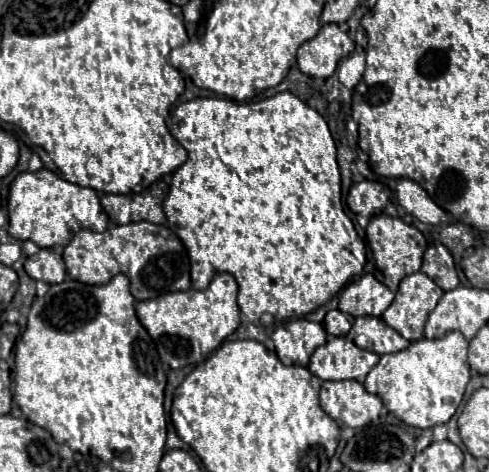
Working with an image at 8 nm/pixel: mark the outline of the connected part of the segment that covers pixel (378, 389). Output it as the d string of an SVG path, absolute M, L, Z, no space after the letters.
M451 331L441 339L419 339L407 349L381 355L379 363L369 371L365 389L379 395L383 405L403 423L419 429L429 429L447 423L457 411L465 385L469 381L467 339L459 331Z

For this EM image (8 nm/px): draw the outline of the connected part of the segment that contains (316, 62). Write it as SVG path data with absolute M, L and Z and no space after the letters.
M323 25L313 39L299 47L297 63L305 75L327 79L335 73L339 61L353 49L355 43L339 25Z

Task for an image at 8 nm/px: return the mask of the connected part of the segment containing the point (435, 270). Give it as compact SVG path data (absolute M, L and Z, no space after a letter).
M433 245L425 251L421 271L427 277L431 277L443 291L455 289L459 285L453 257L451 257L449 249L443 247L443 245Z

